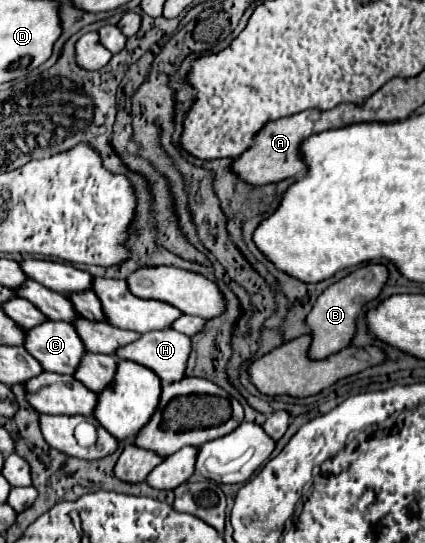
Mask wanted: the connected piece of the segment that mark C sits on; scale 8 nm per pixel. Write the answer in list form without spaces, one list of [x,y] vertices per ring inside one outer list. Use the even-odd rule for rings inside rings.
[[[47,320],[27,330],[25,348],[47,372],[69,376],[77,370],[77,364],[81,364],[81,356],[85,356],[85,346],[69,322]]]

